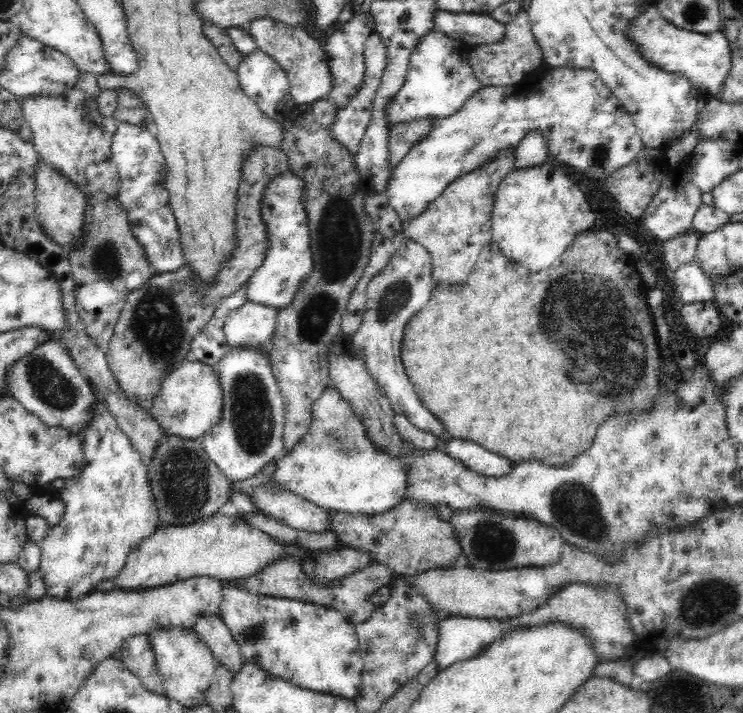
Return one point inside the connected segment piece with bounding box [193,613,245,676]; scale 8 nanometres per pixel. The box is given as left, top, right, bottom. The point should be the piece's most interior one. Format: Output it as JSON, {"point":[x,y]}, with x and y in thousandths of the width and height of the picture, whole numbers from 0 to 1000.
{"point":[285,882]}

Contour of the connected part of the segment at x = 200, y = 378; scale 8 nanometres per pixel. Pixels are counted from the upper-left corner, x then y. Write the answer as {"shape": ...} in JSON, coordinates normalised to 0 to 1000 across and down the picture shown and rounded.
{"shape":[[[248,504],[221,526],[215,547],[205,560],[202,579],[222,603],[222,609],[269,616],[296,589],[299,571],[299,543],[285,516],[269,506]]]}

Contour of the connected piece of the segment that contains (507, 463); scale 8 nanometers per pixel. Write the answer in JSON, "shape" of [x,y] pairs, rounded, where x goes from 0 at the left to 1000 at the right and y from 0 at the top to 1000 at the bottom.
{"shape":[[[603,616],[600,635],[622,647],[627,655],[654,668],[678,668],[689,659],[690,649],[676,638],[658,634],[633,617]]]}

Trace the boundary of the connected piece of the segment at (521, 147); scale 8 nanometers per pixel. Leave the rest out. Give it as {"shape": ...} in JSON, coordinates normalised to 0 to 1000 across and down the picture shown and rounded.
{"shape":[[[721,181],[707,185],[703,196],[696,202],[692,216],[693,236],[713,236],[729,230],[738,219],[738,198],[735,192]]]}

